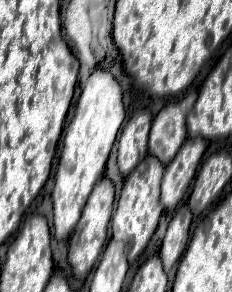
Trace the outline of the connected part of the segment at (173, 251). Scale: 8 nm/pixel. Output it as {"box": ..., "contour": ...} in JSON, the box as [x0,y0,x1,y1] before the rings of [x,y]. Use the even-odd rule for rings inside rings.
{"box":[159,206,193,272],"contour":[[[181,206],[175,212],[175,216],[173,216],[169,228],[167,228],[167,234],[163,238],[163,246],[161,246],[161,252],[159,252],[161,260],[163,260],[163,266],[165,266],[167,272],[179,262],[181,254],[187,248],[191,218],[193,218],[191,210],[187,206]]]}

